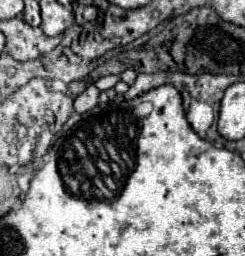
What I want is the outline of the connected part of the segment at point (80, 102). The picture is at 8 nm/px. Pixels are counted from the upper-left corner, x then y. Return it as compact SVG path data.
M90 84L90 86L74 100L74 110L76 110L76 112L88 112L88 110L92 110L92 108L98 104L98 96L100 96L100 90L98 90L94 84Z

